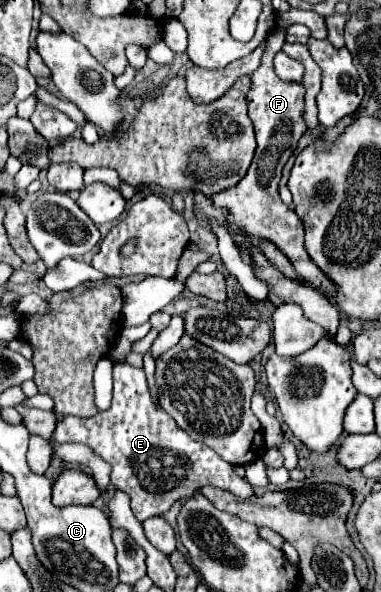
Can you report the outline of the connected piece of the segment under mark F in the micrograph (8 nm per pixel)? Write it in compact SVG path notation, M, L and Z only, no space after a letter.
M275 29L267 37L267 49L263 53L259 69L255 69L251 75L251 89L247 93L247 103L249 103L249 117L255 125L255 135L257 135L257 151L253 163L247 175L243 177L243 181L239 181L233 189L225 189L213 195L213 201L215 205L229 209L229 217L235 217L233 221L237 221L237 225L243 225L247 233L271 241L291 261L299 277L309 281L313 287L325 289L325 295L329 299L335 299L337 285L329 277L325 277L325 273L317 265L313 265L311 257L307 255L303 221L297 217L295 211L291 211L281 201L277 191L283 165L297 149L297 141L301 139L301 135L307 131L307 123L303 119L305 87L301 83L281 81L273 67L273 57L281 51L283 43L285 43L285 29Z

